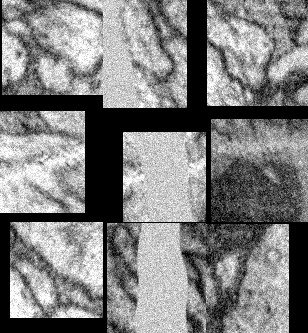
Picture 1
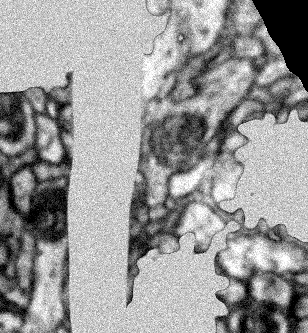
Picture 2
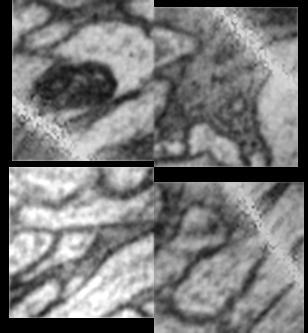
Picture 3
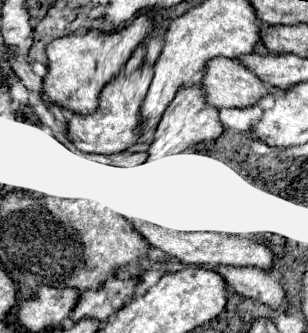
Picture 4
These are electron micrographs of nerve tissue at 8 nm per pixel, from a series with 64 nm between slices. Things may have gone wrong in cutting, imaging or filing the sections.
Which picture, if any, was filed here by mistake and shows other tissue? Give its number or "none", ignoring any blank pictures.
2

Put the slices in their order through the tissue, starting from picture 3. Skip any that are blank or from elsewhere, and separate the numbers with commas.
3, 4, 1

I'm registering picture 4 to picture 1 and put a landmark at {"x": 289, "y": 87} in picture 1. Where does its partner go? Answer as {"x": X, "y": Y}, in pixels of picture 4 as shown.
{"x": 26, "y": 76}

